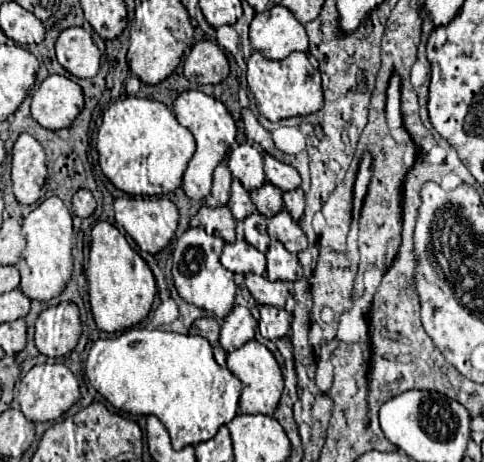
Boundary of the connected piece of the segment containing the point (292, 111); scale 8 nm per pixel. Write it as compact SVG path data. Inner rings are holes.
M253 52L247 60L247 84L255 96L259 114L271 122L279 122L291 116L307 116L323 108L321 74L309 62L305 52L293 52L279 62L267 60L259 52Z

